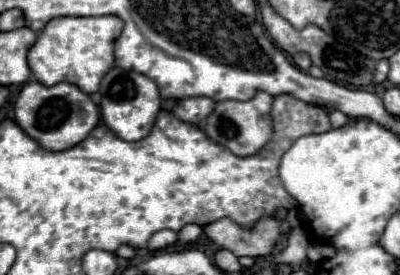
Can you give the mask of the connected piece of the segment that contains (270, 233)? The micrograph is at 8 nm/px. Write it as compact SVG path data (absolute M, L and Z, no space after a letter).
M223 217L203 227L205 235L219 247L231 249L237 257L247 253L271 253L281 233L279 217L261 217L251 229Z

